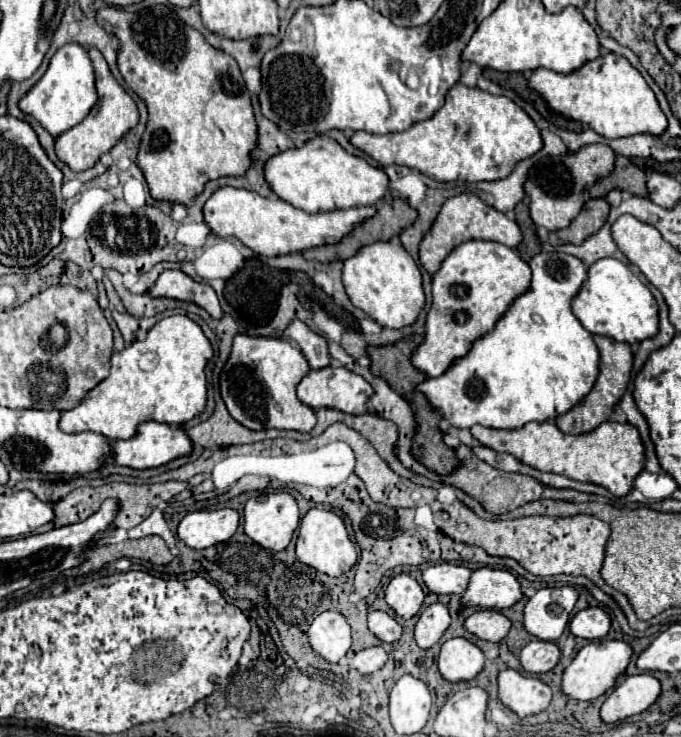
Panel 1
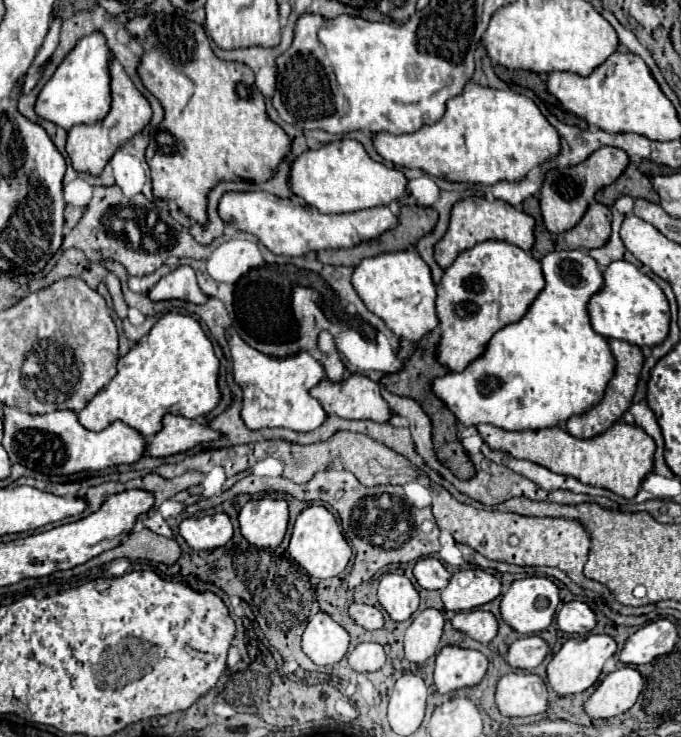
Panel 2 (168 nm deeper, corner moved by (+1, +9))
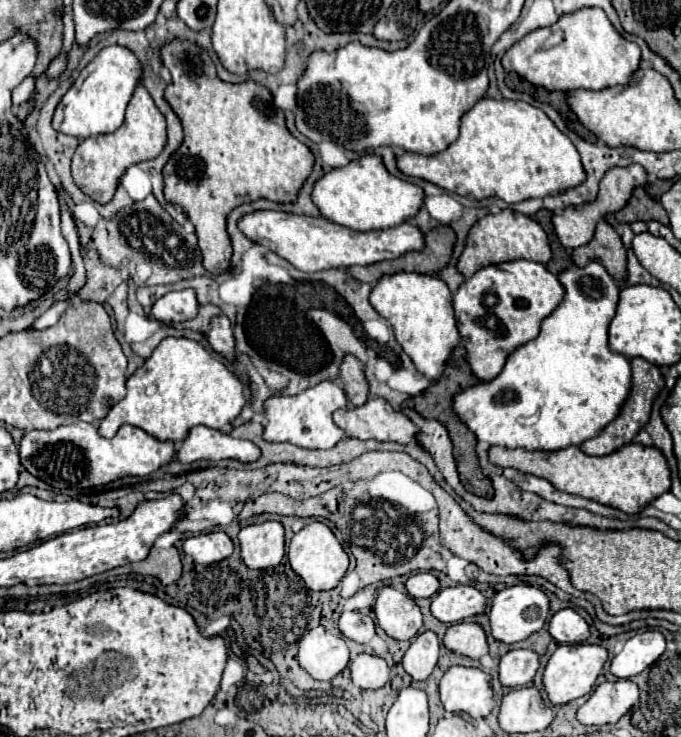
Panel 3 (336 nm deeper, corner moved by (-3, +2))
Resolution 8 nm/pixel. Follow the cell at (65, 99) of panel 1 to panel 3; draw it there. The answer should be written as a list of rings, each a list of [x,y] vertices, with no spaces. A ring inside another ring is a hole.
[[[112,45],[102,49],[80,73],[72,89],[60,101],[54,113],[54,129],[72,137],[96,137],[114,133],[124,123],[124,111],[142,77],[140,59],[126,47]]]

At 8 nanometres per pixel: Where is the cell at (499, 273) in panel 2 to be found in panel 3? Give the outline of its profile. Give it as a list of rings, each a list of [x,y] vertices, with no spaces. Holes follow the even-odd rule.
[[[508,261],[502,265],[488,265],[480,269],[474,277],[470,277],[454,295],[454,311],[456,325],[462,335],[462,345],[466,347],[466,359],[474,371],[474,375],[482,381],[492,381],[502,371],[506,359],[520,345],[538,337],[542,321],[560,305],[564,299],[564,287],[558,281],[558,275],[552,275],[542,263],[536,261]]]

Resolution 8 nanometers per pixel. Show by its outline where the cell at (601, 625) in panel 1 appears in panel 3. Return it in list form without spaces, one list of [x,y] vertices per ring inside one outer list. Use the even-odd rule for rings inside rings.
[[[560,609],[548,621],[548,631],[552,639],[560,645],[564,643],[582,643],[588,639],[588,623],[574,609]]]

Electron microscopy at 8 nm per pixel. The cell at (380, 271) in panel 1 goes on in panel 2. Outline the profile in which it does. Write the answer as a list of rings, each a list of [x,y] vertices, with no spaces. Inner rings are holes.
[[[414,250],[382,252],[372,258],[362,258],[362,262],[354,268],[352,286],[364,306],[380,316],[396,336],[418,342],[426,332],[438,326],[434,308],[436,288],[430,276],[430,268]]]

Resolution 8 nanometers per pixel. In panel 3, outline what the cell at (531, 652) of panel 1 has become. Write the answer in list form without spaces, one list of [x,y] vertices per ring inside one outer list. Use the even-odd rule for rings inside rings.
[[[512,649],[500,657],[498,679],[502,687],[510,687],[510,689],[522,687],[534,677],[538,665],[540,665],[540,659],[534,651]]]

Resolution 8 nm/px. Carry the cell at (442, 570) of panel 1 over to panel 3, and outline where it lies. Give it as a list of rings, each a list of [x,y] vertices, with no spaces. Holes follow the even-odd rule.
[[[416,573],[412,577],[408,577],[408,581],[404,583],[406,591],[410,597],[418,599],[418,597],[432,597],[438,593],[440,583],[432,573]]]

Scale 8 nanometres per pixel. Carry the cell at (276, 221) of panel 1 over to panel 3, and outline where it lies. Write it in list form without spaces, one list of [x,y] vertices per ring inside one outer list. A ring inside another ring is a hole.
[[[254,211],[240,219],[240,231],[278,253],[282,259],[292,263],[300,271],[326,271],[326,269],[348,269],[352,265],[372,265],[386,259],[396,259],[410,251],[424,249],[424,233],[414,223],[402,223],[392,229],[382,231],[352,231],[348,227],[336,225],[326,217],[306,217],[292,215],[284,211]]]

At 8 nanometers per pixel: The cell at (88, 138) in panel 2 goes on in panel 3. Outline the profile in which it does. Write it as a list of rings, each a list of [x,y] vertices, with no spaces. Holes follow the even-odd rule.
[[[138,85],[138,91],[134,93],[134,99],[126,109],[126,119],[122,127],[108,135],[88,137],[84,139],[84,143],[78,145],[72,159],[72,177],[88,197],[92,197],[100,205],[106,205],[112,201],[120,177],[126,173],[126,169],[130,165],[158,157],[164,147],[166,147],[166,119],[154,105],[146,87]]]

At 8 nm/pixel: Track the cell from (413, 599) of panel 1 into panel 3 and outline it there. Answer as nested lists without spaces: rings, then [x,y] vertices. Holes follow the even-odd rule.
[[[384,585],[380,589],[374,615],[386,635],[396,641],[408,641],[416,637],[418,629],[422,627],[422,613],[414,599],[392,585]]]

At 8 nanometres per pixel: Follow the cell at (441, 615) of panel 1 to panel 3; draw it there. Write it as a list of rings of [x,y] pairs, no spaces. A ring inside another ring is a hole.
[[[426,631],[412,641],[410,649],[402,659],[402,667],[414,681],[426,681],[436,667],[438,653],[440,653],[438,637],[432,631]]]

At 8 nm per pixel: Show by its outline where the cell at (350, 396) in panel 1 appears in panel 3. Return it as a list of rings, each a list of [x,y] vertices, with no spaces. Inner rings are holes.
[[[368,399],[362,407],[352,407],[348,411],[336,411],[334,423],[346,431],[348,437],[356,439],[376,439],[392,443],[416,443],[418,427],[402,413],[394,413],[386,399]]]

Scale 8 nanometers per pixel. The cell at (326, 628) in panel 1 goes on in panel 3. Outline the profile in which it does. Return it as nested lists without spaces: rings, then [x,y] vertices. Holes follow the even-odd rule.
[[[324,627],[310,629],[300,639],[298,663],[318,681],[330,681],[348,665],[348,645]]]

